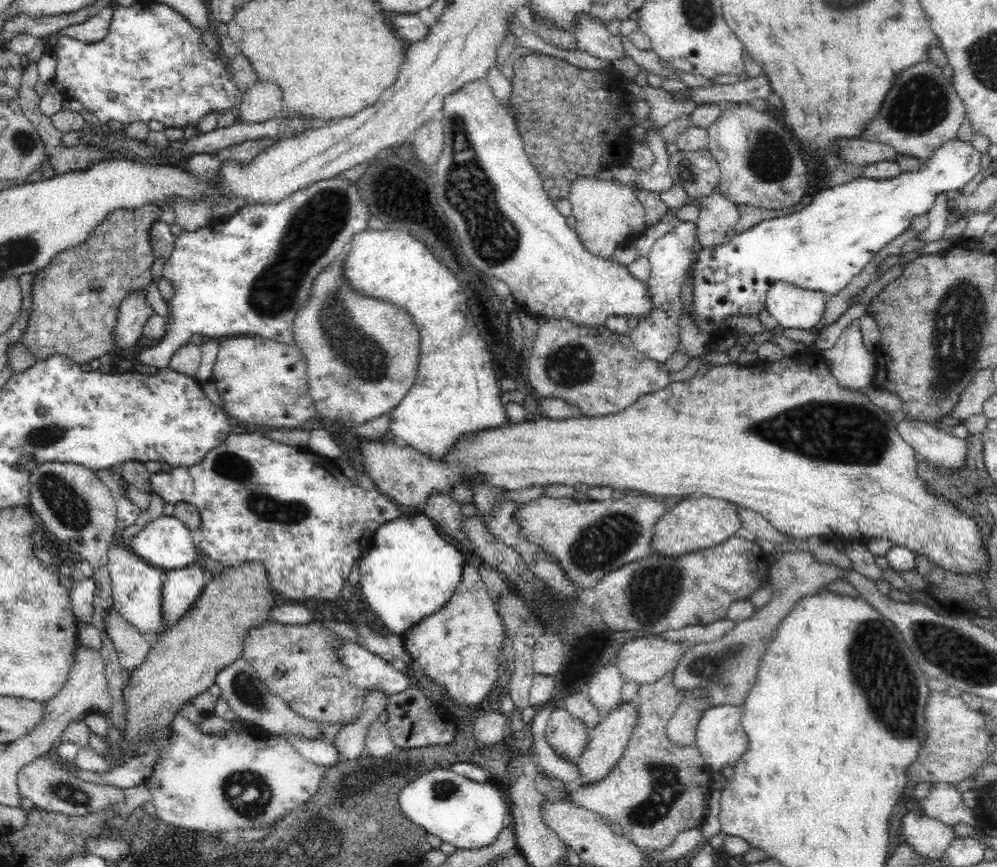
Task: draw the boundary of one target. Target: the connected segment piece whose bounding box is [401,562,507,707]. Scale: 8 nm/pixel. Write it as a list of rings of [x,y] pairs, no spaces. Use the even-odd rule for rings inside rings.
[[[465,562],[462,566],[462,576],[458,586],[454,589],[450,600],[438,612],[422,619],[413,628],[406,630],[401,636],[401,641],[414,664],[420,664],[424,672],[436,684],[448,690],[448,694],[455,701],[473,707],[482,702],[487,695],[495,691],[499,670],[503,666],[502,655],[507,634],[496,603],[492,601],[488,587],[481,578],[479,570]]]

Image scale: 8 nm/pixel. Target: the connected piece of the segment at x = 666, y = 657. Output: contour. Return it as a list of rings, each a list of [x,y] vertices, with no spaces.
[[[636,636],[618,650],[614,662],[622,671],[624,682],[652,684],[672,672],[687,649],[685,644],[661,636]]]

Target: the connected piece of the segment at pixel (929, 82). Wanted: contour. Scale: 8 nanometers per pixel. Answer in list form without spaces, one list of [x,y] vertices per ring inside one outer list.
[[[926,61],[912,64],[899,73],[874,116],[867,120],[860,137],[887,144],[897,155],[909,155],[926,162],[957,134],[965,122],[965,108],[946,69]]]

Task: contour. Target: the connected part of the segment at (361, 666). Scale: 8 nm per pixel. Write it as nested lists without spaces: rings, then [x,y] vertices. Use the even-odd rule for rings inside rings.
[[[343,640],[338,655],[348,667],[348,679],[356,686],[368,689],[368,692],[374,687],[380,687],[389,695],[394,695],[410,688],[407,675],[361,645]]]

